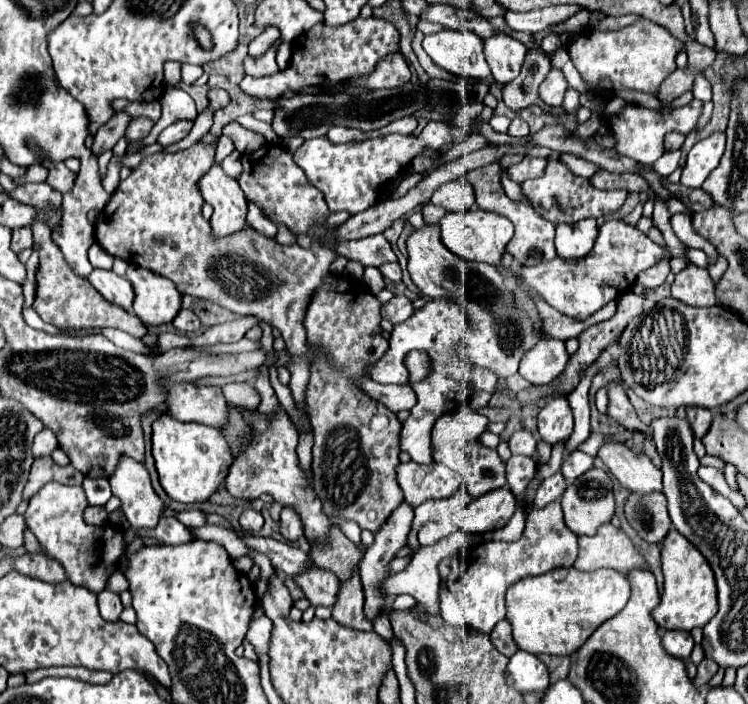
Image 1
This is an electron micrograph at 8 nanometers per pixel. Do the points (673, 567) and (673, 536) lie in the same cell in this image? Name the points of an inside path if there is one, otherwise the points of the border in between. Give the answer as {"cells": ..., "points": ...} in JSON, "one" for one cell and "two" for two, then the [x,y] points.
{"cells":"one","points":[[668,545]]}

